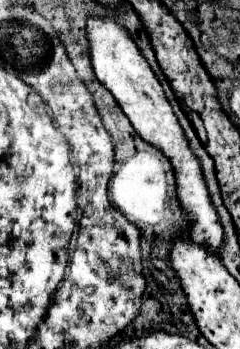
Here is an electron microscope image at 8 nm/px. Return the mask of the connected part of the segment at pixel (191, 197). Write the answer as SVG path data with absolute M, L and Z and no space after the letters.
M90 18L88 40L90 40L90 56L92 56L96 78L112 92L112 96L116 98L122 112L132 122L138 136L148 144L152 144L154 148L158 148L164 156L168 156L176 174L176 186L178 186L176 196L178 196L180 208L186 216L194 216L194 232L190 232L190 236L194 236L194 240L202 240L202 244L210 244L214 252L220 252L224 230L222 230L218 210L212 204L212 198L202 174L202 166L186 140L182 126L170 102L166 100L158 78L150 70L148 62L144 60L134 40L128 36L128 32L124 32L124 28L118 26L112 18Z

